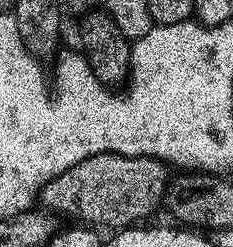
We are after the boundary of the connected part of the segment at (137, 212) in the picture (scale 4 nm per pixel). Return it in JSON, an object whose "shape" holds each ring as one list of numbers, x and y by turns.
{"shape":[[94,153,93,158,85,158,85,162,77,162,77,166,69,166,69,170,45,182,37,200,46,211,60,218,80,216,87,223,84,225,108,224,111,230,122,230,143,222,155,207,163,204,169,183,167,172,168,165,151,156]]}

